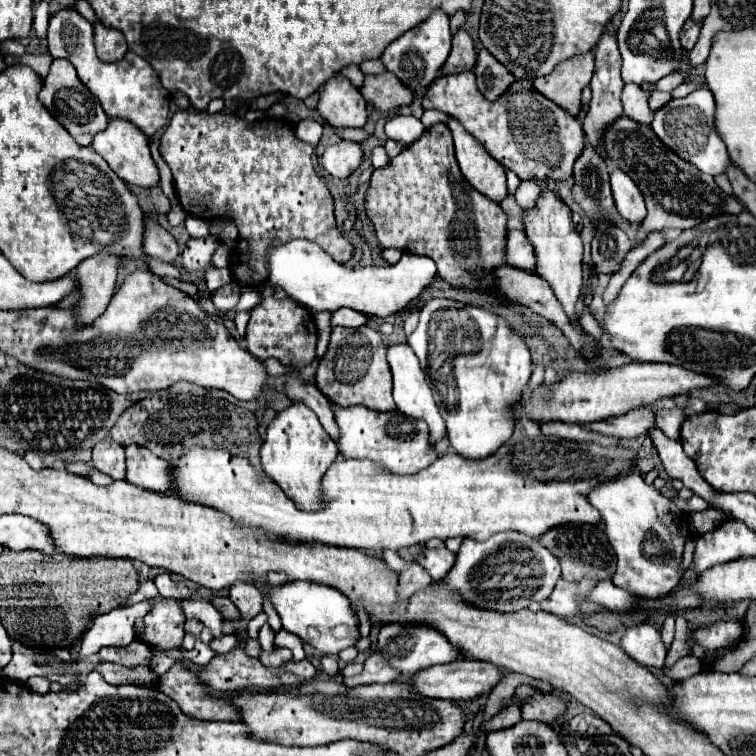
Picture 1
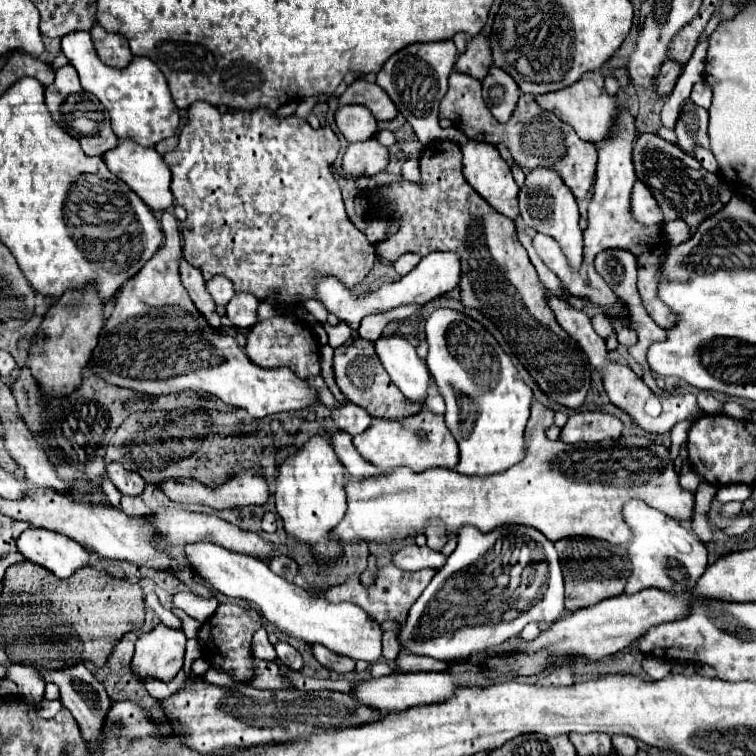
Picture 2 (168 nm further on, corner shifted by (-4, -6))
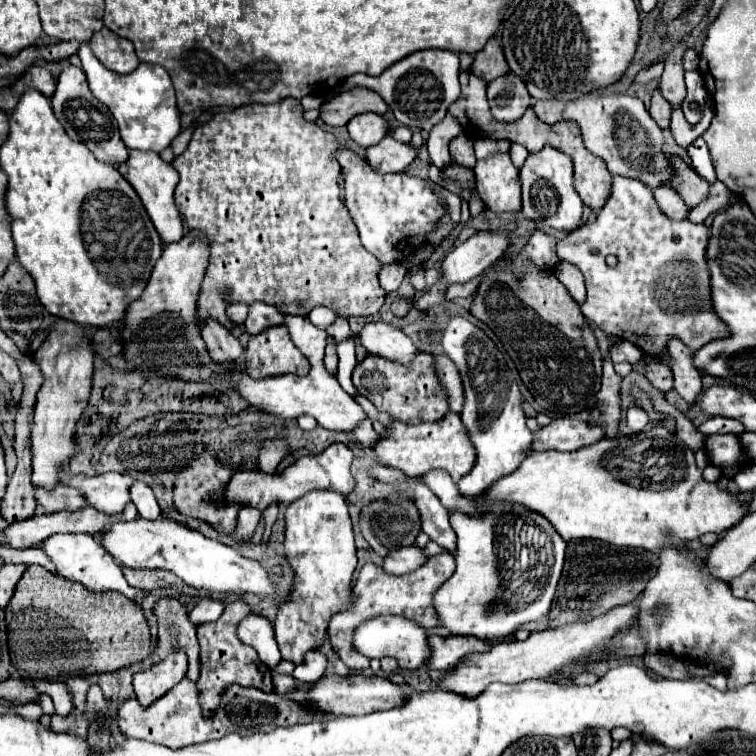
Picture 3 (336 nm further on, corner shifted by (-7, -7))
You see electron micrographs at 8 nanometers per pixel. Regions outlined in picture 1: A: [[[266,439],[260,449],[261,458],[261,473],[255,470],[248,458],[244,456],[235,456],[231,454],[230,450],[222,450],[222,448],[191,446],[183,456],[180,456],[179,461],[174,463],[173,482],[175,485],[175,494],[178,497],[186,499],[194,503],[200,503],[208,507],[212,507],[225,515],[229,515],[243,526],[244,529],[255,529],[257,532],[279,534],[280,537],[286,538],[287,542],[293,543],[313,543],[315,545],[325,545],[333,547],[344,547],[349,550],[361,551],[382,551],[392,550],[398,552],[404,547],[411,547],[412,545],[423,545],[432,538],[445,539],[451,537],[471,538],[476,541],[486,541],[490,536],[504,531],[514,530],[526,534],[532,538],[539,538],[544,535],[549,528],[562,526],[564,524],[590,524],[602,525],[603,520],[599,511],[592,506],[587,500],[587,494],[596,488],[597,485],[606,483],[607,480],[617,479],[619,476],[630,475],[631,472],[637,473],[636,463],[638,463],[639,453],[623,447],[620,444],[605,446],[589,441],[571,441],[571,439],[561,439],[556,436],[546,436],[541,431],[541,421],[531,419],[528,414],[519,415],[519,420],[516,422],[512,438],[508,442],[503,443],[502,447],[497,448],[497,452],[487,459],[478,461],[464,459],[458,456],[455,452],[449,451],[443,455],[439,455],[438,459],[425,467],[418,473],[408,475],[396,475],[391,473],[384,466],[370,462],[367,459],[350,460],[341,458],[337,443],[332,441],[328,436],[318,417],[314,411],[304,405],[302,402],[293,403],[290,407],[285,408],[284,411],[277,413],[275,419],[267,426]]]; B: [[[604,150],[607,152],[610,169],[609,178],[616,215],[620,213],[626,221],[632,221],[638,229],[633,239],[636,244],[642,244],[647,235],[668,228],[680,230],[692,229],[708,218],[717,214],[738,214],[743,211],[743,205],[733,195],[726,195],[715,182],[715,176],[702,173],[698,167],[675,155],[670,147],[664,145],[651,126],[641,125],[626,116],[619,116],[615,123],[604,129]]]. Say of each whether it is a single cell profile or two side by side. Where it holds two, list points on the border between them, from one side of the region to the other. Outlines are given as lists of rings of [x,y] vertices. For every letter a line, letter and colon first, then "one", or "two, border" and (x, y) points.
A: two, border (339, 457), (322, 475), (320, 488), (324, 505), (319, 510), (298, 508), (261, 473)
B: two, border (612, 168), (616, 167), (623, 170), (637, 186), (644, 199), (645, 216), (635, 225)

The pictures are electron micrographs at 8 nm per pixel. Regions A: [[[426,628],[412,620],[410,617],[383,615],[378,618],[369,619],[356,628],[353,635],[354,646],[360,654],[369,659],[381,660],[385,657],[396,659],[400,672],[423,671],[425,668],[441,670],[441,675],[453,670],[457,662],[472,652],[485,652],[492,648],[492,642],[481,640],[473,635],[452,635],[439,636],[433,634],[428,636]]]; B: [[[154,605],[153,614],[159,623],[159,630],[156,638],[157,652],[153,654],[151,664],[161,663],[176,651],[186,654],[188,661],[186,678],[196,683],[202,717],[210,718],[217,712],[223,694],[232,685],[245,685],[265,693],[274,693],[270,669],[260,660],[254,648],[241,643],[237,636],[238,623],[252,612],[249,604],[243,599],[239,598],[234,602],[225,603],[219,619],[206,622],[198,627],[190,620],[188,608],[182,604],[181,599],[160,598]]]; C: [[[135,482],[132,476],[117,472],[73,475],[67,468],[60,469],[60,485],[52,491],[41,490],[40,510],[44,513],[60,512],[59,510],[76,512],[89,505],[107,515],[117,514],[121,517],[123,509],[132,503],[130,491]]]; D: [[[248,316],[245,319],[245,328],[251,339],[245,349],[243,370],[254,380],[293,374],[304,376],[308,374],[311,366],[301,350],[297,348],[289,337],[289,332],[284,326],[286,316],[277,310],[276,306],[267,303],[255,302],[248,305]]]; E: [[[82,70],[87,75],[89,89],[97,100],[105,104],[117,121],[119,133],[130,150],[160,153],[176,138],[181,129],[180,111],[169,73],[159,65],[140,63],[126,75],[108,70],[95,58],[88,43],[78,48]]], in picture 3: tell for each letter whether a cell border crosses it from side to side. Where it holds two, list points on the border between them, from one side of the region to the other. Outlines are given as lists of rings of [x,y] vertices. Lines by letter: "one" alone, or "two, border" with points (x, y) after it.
A: two, border (429, 636), (430, 655), (425, 663), (426, 667)
B: two, border (197, 627), (195, 635), (199, 647), (199, 674), (196, 682)
C: two, border (60, 484), (63, 483), (77, 487), (84, 495), (87, 505)
D: two, border (283, 325), (274, 325), (251, 335)
E: one

